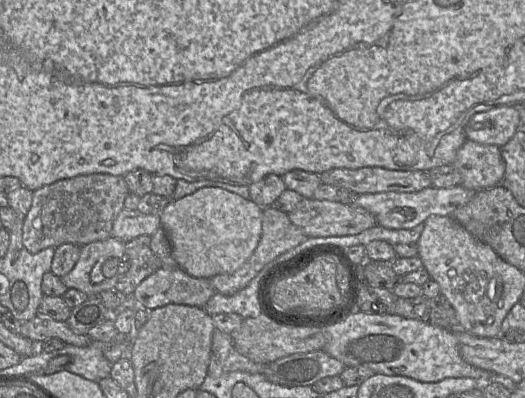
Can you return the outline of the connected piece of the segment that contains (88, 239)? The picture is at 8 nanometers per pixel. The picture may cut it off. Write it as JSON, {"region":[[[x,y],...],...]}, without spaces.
{"region":[[[105,173],[58,180],[33,191],[30,210],[23,223],[22,243],[32,254],[64,243],[83,246],[111,237],[114,220],[124,208],[129,189],[124,176]]]}

